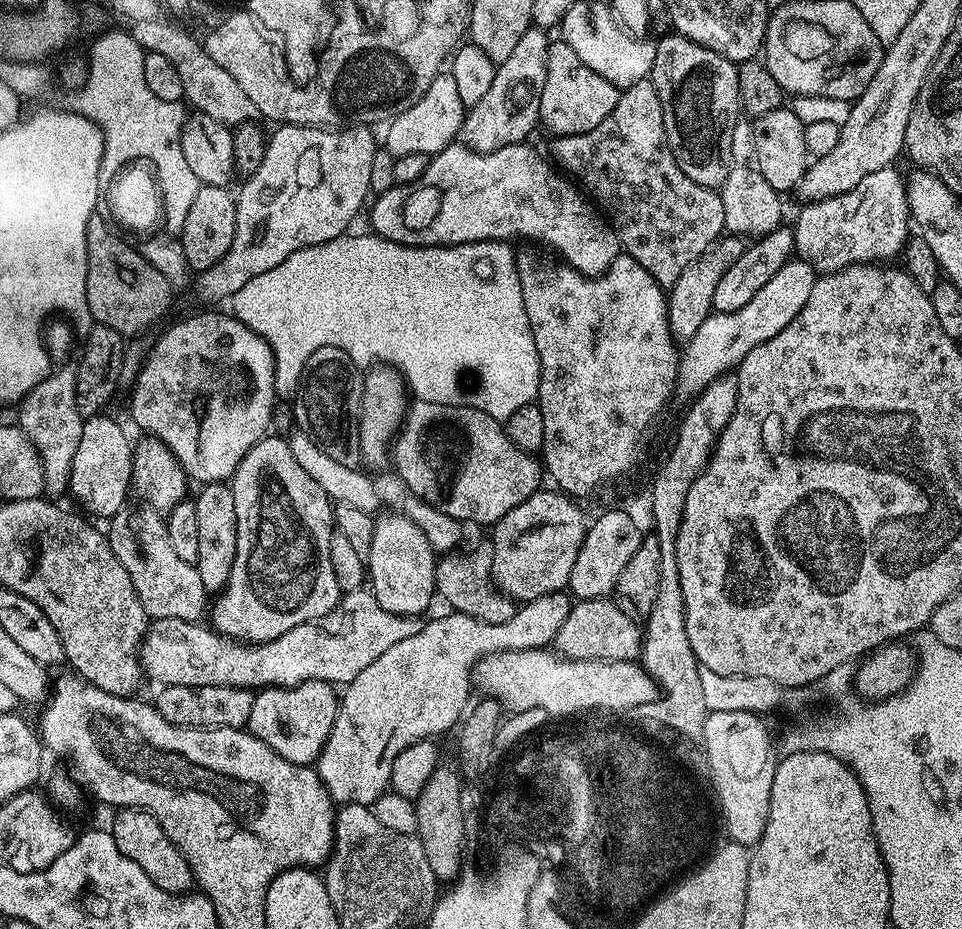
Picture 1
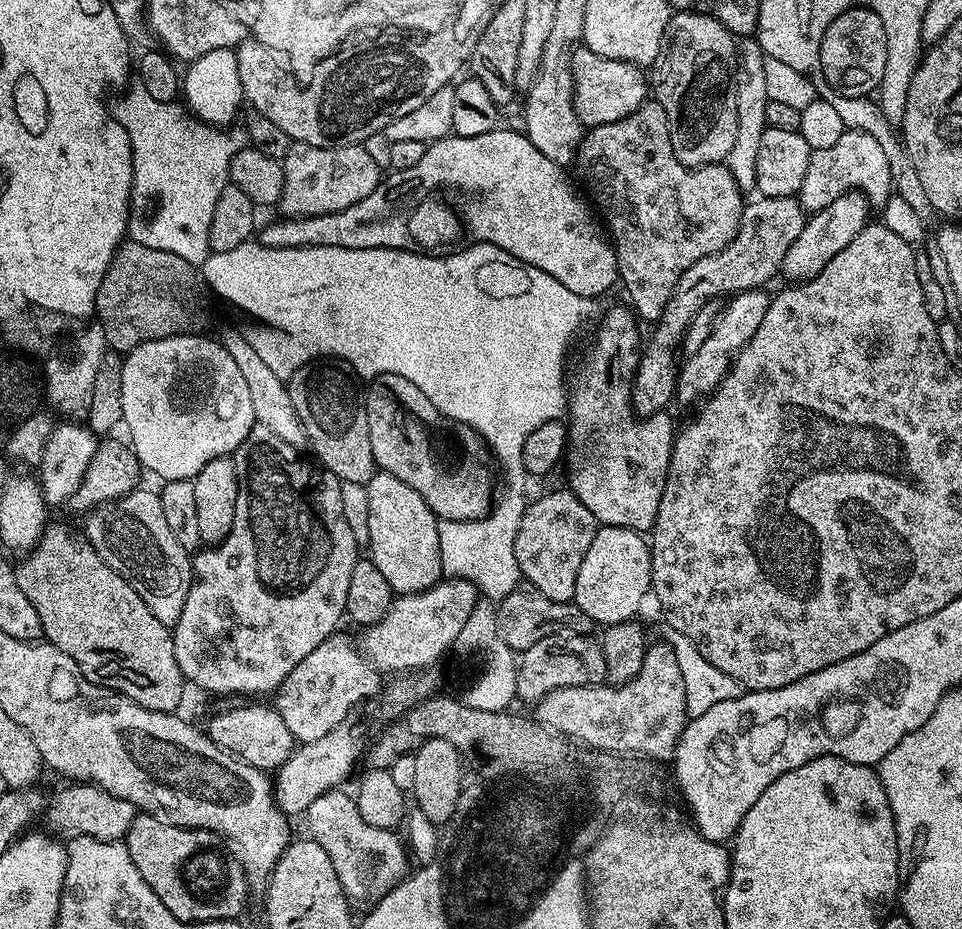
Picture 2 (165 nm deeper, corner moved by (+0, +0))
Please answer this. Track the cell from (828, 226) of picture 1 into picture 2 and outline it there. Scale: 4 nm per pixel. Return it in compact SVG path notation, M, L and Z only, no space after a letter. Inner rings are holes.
M845 130L834 146L813 152L810 166L806 166L806 178L802 178L798 199L805 213L811 214L830 206L834 198L853 190L864 193L872 206L886 203L888 195L892 196L894 192L890 163L881 143L864 131Z

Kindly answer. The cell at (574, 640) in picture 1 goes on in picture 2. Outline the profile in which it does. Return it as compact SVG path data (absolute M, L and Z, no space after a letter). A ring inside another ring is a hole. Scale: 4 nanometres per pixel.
M553 634L544 636L534 646L519 653L516 665L516 694L522 701L535 702L547 692L570 686L603 684L606 680L606 660L599 643L588 636Z

